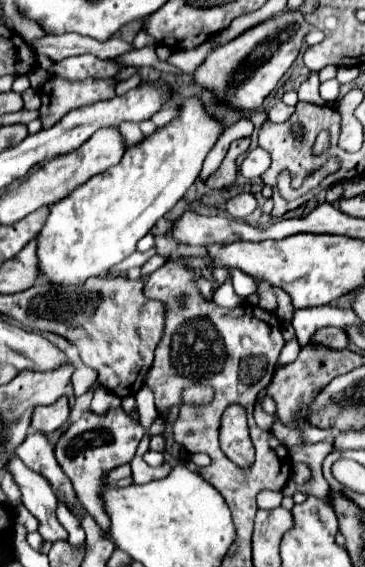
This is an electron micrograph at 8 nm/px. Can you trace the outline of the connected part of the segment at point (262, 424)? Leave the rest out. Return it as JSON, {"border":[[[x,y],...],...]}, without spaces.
{"border":[[[263,388],[263,390],[259,392],[259,396],[257,396],[257,402],[255,402],[255,422],[257,422],[259,428],[263,428],[263,430],[271,430],[273,416],[269,416],[267,412],[263,412],[263,408],[261,408],[261,400],[263,400],[265,394],[267,394],[267,388]]]}

